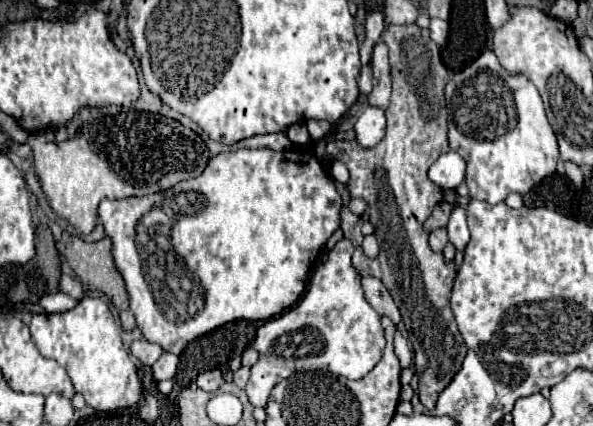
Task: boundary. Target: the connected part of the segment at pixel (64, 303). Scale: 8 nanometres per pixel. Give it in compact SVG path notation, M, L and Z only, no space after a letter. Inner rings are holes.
M55 293L55 295L43 295L39 299L41 307L45 307L47 313L63 313L63 311L69 311L77 305L77 301L73 301L69 295L65 293Z

